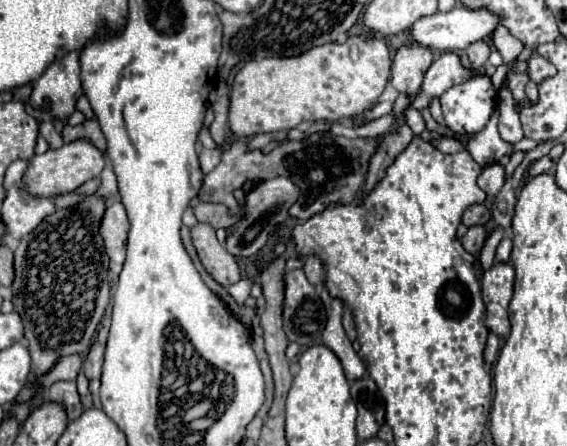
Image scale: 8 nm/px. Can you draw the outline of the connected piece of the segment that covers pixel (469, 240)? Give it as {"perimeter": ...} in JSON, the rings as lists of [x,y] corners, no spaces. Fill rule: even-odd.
{"perimeter":[[[471,226],[471,228],[467,230],[467,234],[461,238],[461,244],[463,244],[463,248],[465,248],[469,254],[479,256],[479,252],[481,252],[481,248],[483,248],[483,244],[485,244],[485,238],[487,238],[487,232],[485,232],[483,226]]]}

